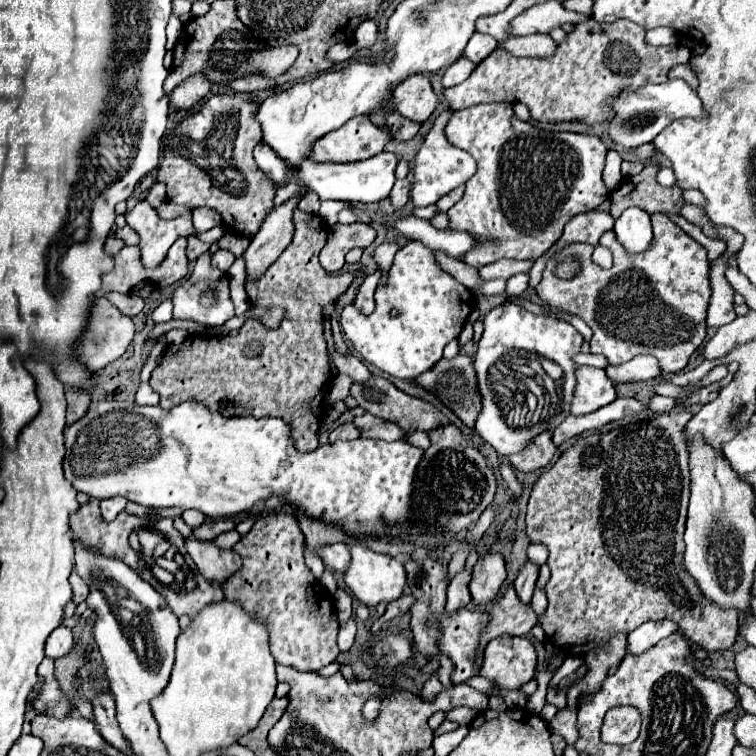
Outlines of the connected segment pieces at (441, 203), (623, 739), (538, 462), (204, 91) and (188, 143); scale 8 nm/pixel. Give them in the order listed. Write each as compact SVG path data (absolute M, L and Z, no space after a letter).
M461 185L461 187L457 187L457 189L453 189L451 193L447 193L445 197L441 197L439 201L437 201L437 209L441 211L441 213L447 213L461 197L463 197L463 191L465 191L465 187Z
M613 707L607 711L601 725L601 741L627 745L639 737L641 715L633 707Z
M543 431L523 451L519 451L515 455L509 455L509 461L515 469L525 471L525 473L533 473L533 471L545 467L551 461L555 449L557 447L551 441L551 433Z
M191 75L185 79L185 83L179 83L171 93L171 103L177 109L191 109L199 99L209 95L211 83L205 79L205 75Z
M215 93L201 101L201 107L197 113L185 117L179 121L173 129L167 131L163 139L163 155L157 165L157 181L167 185L167 197L169 201L177 205L187 205L189 209L197 207L211 207L217 209L223 215L223 225L229 231L235 233L257 233L263 219L273 209L273 187L269 187L269 181L263 177L257 163L253 163L253 147L261 141L261 129L259 123L253 119L257 115L257 107L261 103L251 101L249 97L225 95Z

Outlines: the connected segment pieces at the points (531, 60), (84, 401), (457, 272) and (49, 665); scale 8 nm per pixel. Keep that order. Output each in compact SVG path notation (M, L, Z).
M587 19L575 23L575 29L567 33L551 57L515 57L505 49L495 49L475 67L465 83L445 89L441 95L435 95L425 75L411 75L395 89L395 109L407 119L423 123L441 103L451 109L467 109L479 103L519 101L525 103L531 117L539 121L583 121L595 125L611 117L611 103L621 91L635 91L645 83L665 83L669 69L687 63L689 57L691 51L681 45L649 47L645 43L645 29L633 21L595 23Z
M65 385L65 397L67 397L67 423L75 423L81 415L87 413L87 407L91 403L89 391Z
M435 251L437 253L437 265L443 267L443 271L449 271L451 277L455 277L457 281L461 281L465 287L473 287L479 283L479 275L473 267L457 261L457 259L449 259L447 255L441 255L441 251Z
M43 659L43 663L39 665L39 677L43 679L43 685L39 689L40 694L33 699L33 707L39 713L47 713L53 717L65 717L73 705L60 690L59 683L53 675L53 659Z

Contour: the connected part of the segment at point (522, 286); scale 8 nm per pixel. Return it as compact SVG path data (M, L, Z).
M519 273L511 277L506 282L506 295L518 296L529 288L529 275Z

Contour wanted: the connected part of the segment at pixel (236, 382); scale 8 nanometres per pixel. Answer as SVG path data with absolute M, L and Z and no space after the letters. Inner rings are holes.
M295 209L293 215L295 223L295 237L291 245L277 257L277 261L259 277L245 281L245 291L249 295L249 301L259 307L283 307L287 311L283 323L277 329L267 329L259 321L247 321L235 337L223 335L223 337L203 337L203 335L189 335L181 345L171 345L165 351L165 357L161 365L155 367L151 373L151 387L161 395L161 407L171 409L183 401L201 401L211 411L225 413L227 417L239 417L239 415L261 415L261 417L279 417L289 423L293 431L293 441L299 451L313 451L317 449L317 431L321 425L323 415L323 397L331 383L331 367L329 367L329 353L327 343L323 339L323 307L329 303L335 303L339 295L348 289L353 276L347 272L332 276L319 265L319 251L325 247L329 237L329 225L319 215L309 215L299 209ZM249 341L261 341L263 353L257 359L245 359L243 347Z

